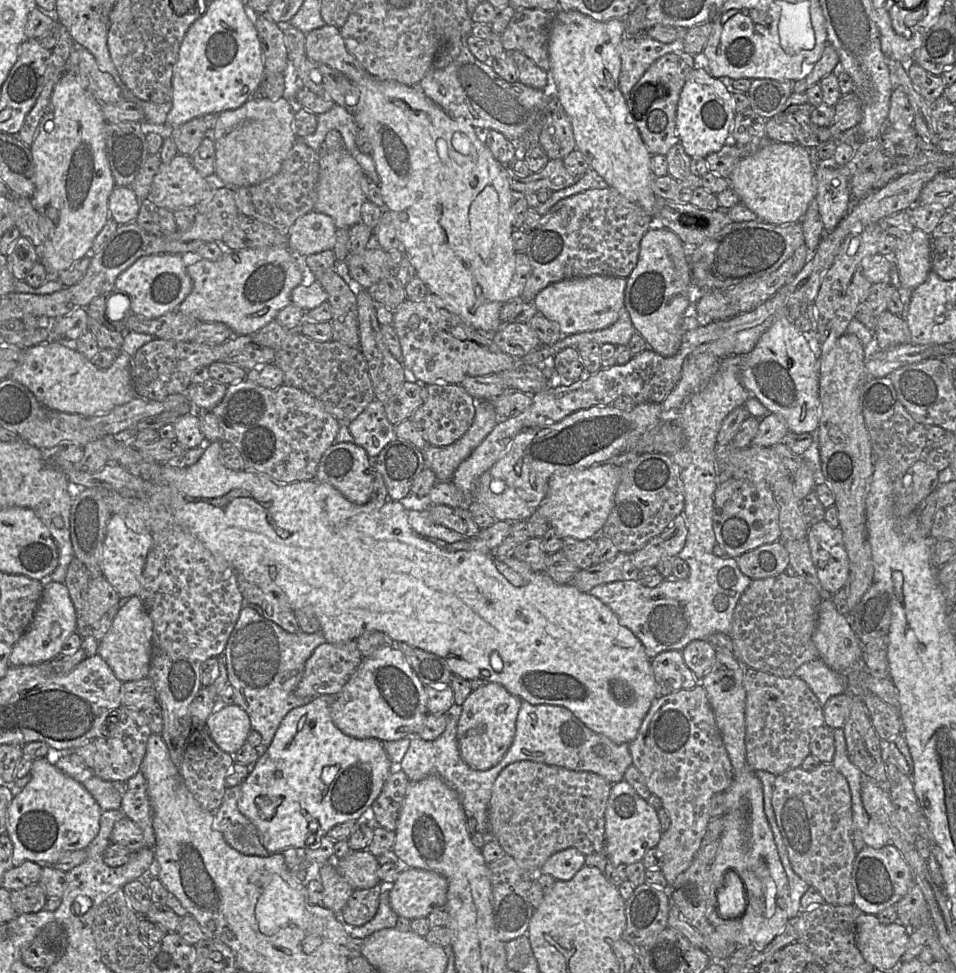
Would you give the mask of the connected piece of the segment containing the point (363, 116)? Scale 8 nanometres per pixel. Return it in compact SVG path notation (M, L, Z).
M369 76L353 83L346 103L372 145L383 201L416 276L466 324L478 331L496 333L502 326L500 312L516 268L512 238L512 205L516 195L510 187L507 166L495 159L476 128L463 118L451 118L419 86Z

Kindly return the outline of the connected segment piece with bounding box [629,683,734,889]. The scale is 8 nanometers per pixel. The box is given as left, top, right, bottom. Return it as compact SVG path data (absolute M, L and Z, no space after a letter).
M698 683L691 689L658 696L644 717L637 736L629 743L629 752L633 765L644 776L647 788L651 794L662 800L662 807L670 818L670 826L662 833L656 847L661 851L663 857L661 871L668 886L672 889L678 875L691 865L704 844L704 834L711 820L712 798L718 793L725 792L734 779L734 770L704 687Z

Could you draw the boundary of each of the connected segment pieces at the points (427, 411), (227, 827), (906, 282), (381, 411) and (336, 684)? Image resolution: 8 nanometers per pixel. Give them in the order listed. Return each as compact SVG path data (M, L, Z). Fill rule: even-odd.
M437 383L423 385L423 403L409 418L421 432L428 445L448 446L457 441L471 427L475 416L476 399L460 384Z
M241 784L226 789L222 804L214 813L216 829L223 834L226 842L238 852L245 855L268 856L270 853L263 846L256 826L238 808L240 793Z
M915 228L909 235L898 239L890 258L900 276L899 291L906 316L912 291L924 283L932 271L930 235Z
M373 399L365 410L347 425L353 442L363 448L372 461L396 437L394 426L388 421L384 404Z
M325 642L319 645L305 663L295 695L300 698L335 696L363 659L364 656L357 649L355 642Z

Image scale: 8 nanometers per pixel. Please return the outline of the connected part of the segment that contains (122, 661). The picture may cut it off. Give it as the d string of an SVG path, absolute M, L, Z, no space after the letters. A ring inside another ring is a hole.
M137 595L123 600L112 625L99 641L97 654L108 664L120 682L140 680L148 676L153 636L153 622Z

